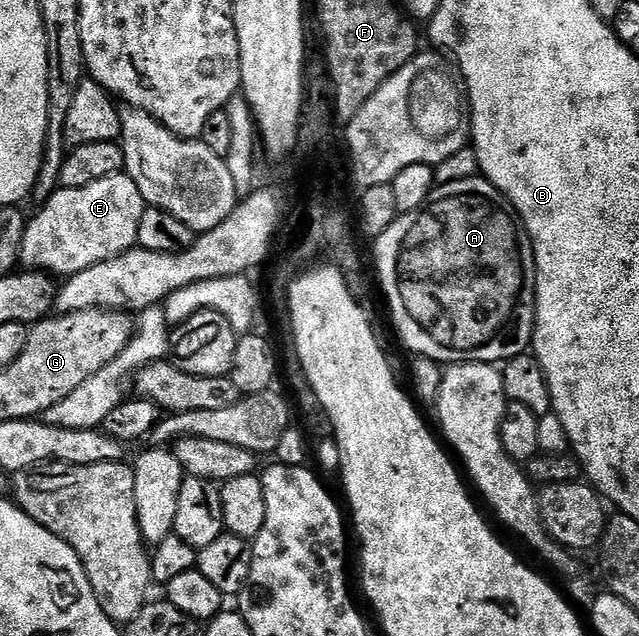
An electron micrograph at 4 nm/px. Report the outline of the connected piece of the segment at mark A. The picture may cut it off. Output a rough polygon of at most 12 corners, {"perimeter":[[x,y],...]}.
{"perimeter":[[487,178],[374,240],[413,355],[503,364],[536,332],[536,257]]}

